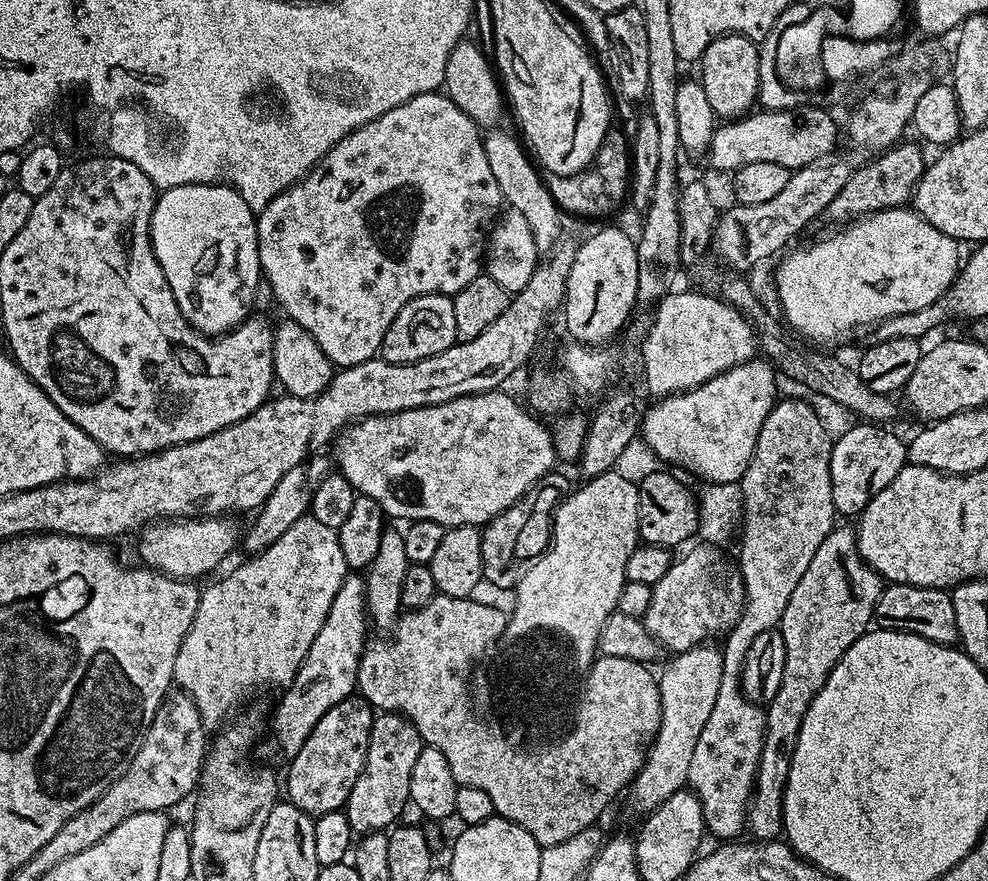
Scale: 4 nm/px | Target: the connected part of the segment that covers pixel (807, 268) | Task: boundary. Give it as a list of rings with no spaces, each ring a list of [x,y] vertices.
[[[908,206],[871,212],[869,216],[861,216],[843,225],[833,236],[824,236],[805,248],[795,248],[776,265],[776,288],[783,319],[793,333],[801,332],[808,342],[840,340],[863,324],[872,326],[898,314],[922,310],[951,288],[962,267],[961,245],[942,234],[942,230],[934,230],[926,218]]]

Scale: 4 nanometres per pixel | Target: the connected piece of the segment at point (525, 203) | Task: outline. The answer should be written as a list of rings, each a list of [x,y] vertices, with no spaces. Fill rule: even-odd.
[[[492,130],[484,136],[486,162],[490,162],[490,171],[493,172],[494,178],[498,182],[498,190],[503,203],[508,208],[526,214],[526,222],[529,223],[530,230],[534,234],[537,253],[547,254],[552,251],[552,245],[562,235],[560,207],[554,202],[550,190],[544,184],[544,176],[541,175],[537,165],[530,159],[525,145],[519,139],[516,141],[510,133],[500,131]]]

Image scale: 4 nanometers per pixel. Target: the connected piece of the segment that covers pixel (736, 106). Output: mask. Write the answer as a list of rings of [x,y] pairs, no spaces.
[[[731,32],[728,36],[714,38],[714,42],[710,42],[710,46],[706,46],[706,50],[701,54],[698,61],[698,67],[700,67],[698,79],[702,90],[706,90],[706,99],[710,102],[710,110],[714,110],[714,114],[721,121],[731,122],[741,116],[747,116],[749,112],[753,111],[760,89],[759,65],[760,50],[757,41],[745,36]]]

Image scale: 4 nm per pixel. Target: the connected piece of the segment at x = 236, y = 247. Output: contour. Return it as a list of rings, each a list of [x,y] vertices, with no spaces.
[[[183,184],[177,188],[163,189],[157,195],[148,231],[152,249],[170,282],[170,290],[178,302],[178,310],[198,331],[211,338],[231,332],[253,311],[252,299],[256,287],[262,284],[260,259],[258,258],[258,234],[256,216],[246,206],[236,189],[219,184]]]

